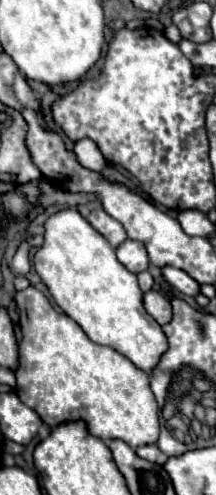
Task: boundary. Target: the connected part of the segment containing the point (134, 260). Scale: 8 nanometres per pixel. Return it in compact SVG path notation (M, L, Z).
M124 240L118 248L116 248L116 256L118 260L134 274L142 272L142 270L148 270L148 252L144 248L142 242L136 242L136 240Z

